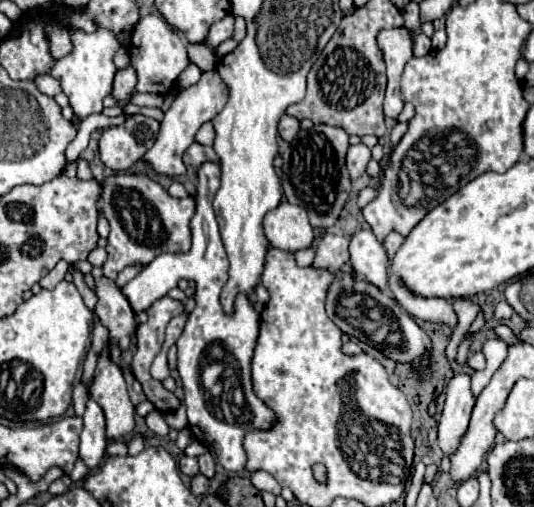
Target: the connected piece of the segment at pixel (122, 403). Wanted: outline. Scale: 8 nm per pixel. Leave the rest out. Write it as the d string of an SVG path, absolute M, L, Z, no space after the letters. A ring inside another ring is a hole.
M99 357L89 391L91 399L95 399L105 413L109 439L117 441L135 431L135 407L127 395L123 373L107 357Z

